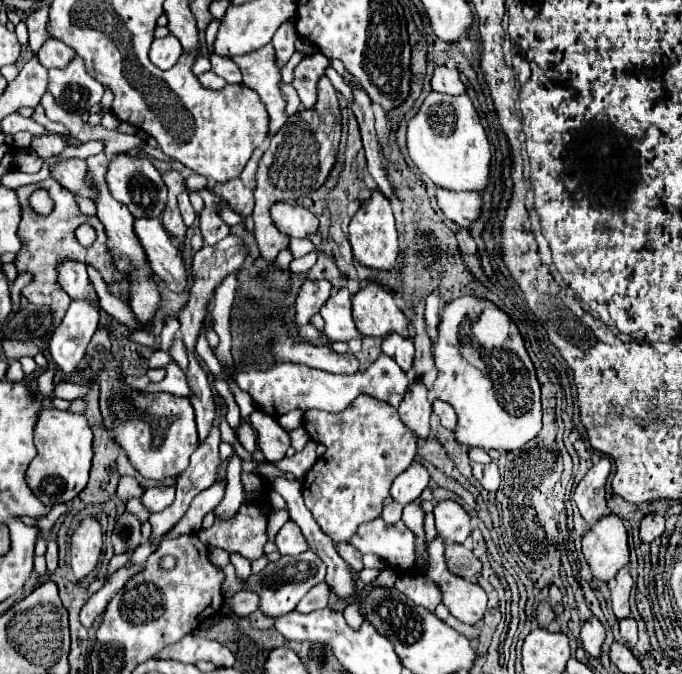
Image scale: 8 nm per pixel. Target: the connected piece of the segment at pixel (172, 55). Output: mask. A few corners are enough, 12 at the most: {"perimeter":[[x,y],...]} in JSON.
{"perimeter":[[172,34],[153,40],[149,60],[169,70],[179,60]]}

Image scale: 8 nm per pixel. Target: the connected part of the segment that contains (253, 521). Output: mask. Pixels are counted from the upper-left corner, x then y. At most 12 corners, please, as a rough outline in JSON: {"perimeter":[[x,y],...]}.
{"perimeter":[[243,474],[237,516],[200,530],[199,540],[239,552],[247,560],[264,554],[268,520],[265,482]]}

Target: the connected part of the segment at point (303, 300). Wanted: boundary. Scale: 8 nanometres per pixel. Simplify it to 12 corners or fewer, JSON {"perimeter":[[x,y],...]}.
{"perimeter":[[305,278],[297,302],[295,324],[303,326],[327,302],[329,280]]}

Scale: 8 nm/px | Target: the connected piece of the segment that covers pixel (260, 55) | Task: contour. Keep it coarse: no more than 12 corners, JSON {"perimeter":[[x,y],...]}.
{"perimeter":[[271,44],[235,56],[265,104],[273,136],[287,120]]}

